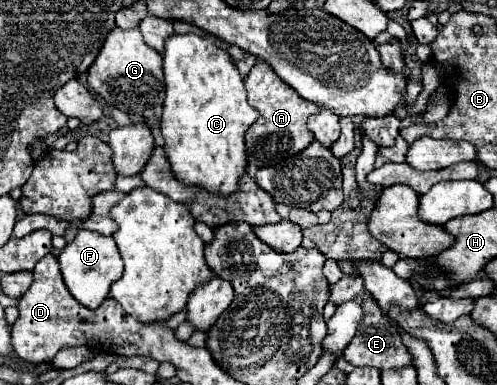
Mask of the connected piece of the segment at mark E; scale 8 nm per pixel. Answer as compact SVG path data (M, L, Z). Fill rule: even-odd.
M365 291L359 293L361 299L365 299L365 317L355 333L355 337L351 339L351 343L347 345L347 349L343 351L345 361L349 361L355 367L365 367L365 365L373 365L377 369L399 369L405 365L411 365L411 355L407 353L405 345L401 343L399 333L395 331L395 327L391 325L391 321L383 315L383 311L379 309L379 305L375 303L375 299Z

